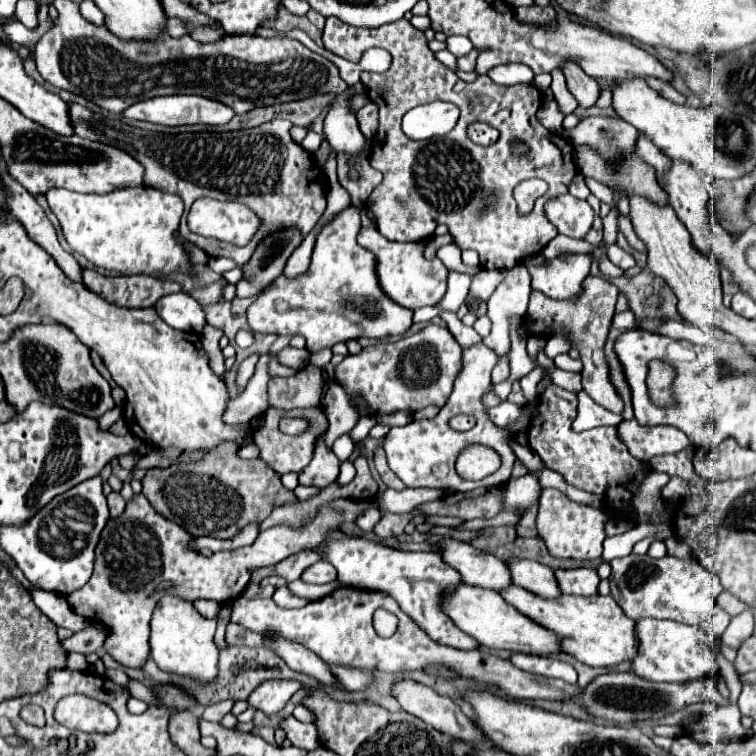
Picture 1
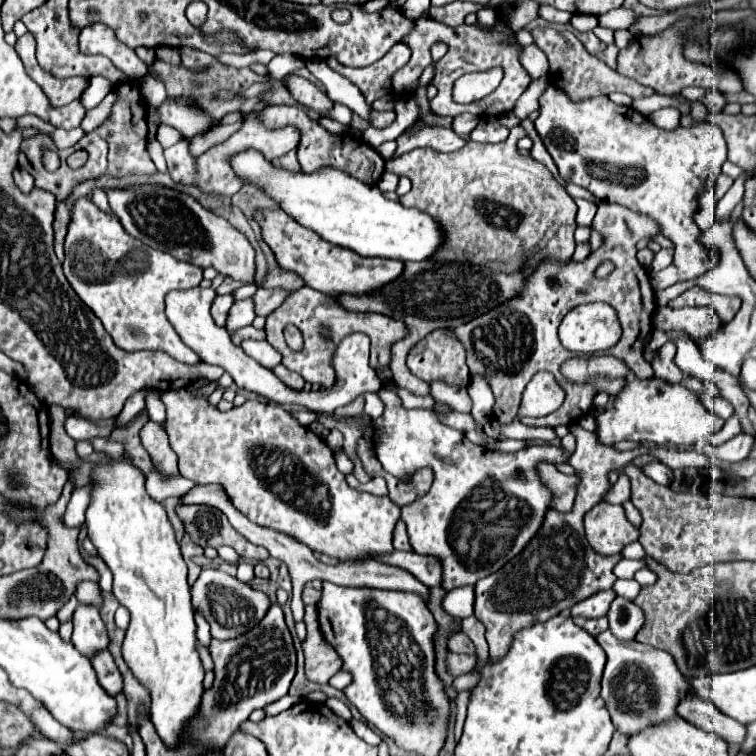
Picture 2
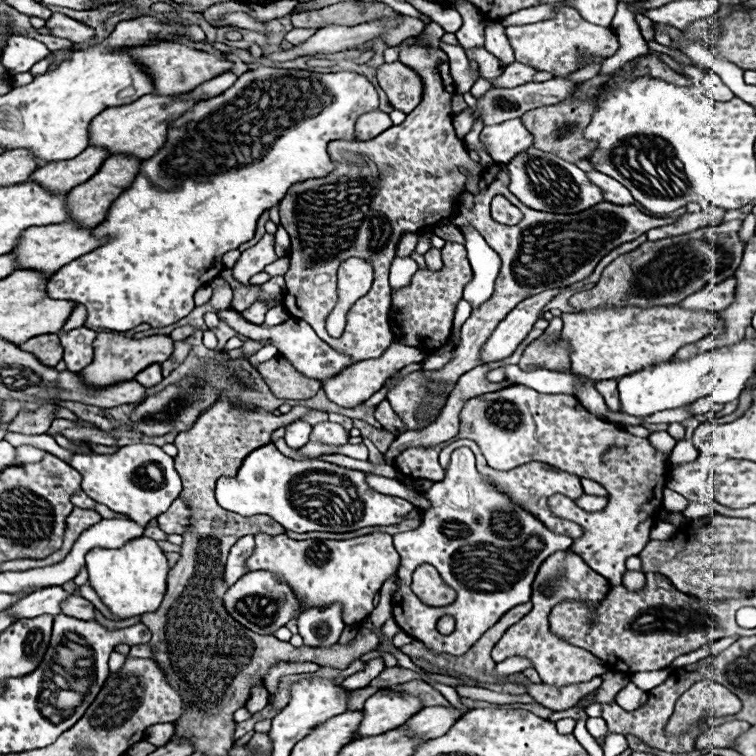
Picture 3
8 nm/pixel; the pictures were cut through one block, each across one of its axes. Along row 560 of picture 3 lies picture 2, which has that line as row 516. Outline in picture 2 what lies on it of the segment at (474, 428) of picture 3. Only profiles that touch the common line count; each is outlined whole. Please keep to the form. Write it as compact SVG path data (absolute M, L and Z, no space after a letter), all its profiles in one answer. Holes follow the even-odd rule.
M608 502L596 504L584 518L586 536L590 546L600 554L620 554L630 542L636 542L640 532L634 528L622 506Z

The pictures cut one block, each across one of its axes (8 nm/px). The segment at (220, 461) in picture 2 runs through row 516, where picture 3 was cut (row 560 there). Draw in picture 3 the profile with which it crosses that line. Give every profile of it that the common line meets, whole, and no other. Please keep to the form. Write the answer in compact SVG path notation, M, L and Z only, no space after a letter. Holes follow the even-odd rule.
M372 532L350 540L290 540L284 534L278 536L256 534L254 538L256 538L256 548L246 562L250 570L268 570L280 576L282 580L286 580L292 586L292 590L296 590L296 596L302 600L304 608L330 606L334 602L342 602L344 604L342 616L344 616L344 624L348 626L360 624L374 610L374 596L378 594L380 586L398 570L400 564L400 556L392 546L392 536L384 532Z

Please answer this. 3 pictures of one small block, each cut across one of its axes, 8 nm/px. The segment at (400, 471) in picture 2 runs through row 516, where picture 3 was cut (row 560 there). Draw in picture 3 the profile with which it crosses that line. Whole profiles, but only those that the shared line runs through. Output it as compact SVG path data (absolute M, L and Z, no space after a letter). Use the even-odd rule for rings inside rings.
M470 448L452 452L446 478L424 490L430 508L422 514L422 524L414 532L394 534L394 546L402 558L398 576L400 586L394 594L394 620L416 640L424 642L430 650L460 656L464 654L488 628L492 628L510 608L530 600L532 580L550 554L568 550L572 538L548 530L528 510L510 500L504 492L494 488L476 468ZM530 544L530 546L528 546ZM462 548L462 550L460 550ZM490 550L490 552L488 552ZM476 552L484 554L482 566L476 566ZM420 564L438 568L444 582L458 592L458 598L448 606L424 606L410 590L412 570ZM440 616L454 616L456 630L442 636L436 630Z

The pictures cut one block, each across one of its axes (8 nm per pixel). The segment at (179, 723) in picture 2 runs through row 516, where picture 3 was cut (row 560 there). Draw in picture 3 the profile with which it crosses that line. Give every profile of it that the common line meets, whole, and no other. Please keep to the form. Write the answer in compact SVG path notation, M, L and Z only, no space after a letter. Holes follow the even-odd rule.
M146 536L126 542L122 548L94 548L86 554L86 568L90 574L90 586L96 590L100 600L120 618L142 616L160 606L166 594L168 560L160 550L158 542Z

